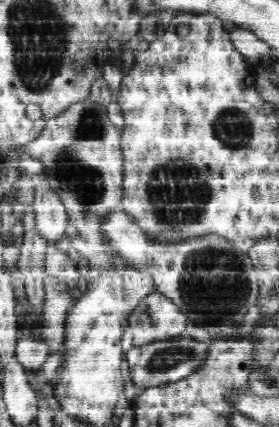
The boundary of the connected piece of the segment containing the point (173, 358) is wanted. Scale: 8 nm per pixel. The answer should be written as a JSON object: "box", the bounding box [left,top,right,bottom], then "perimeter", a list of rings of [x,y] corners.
{"box":[126,336,210,393],"perimeter":[[[183,336],[150,343],[142,347],[133,346],[126,352],[126,363],[130,367],[128,368],[130,380],[138,393],[150,386],[188,379],[189,376],[194,375],[205,366],[206,360],[209,359],[209,346],[210,344]]]}

